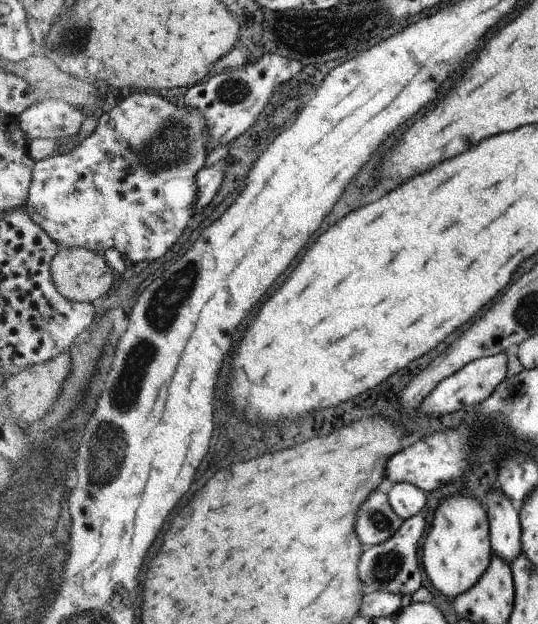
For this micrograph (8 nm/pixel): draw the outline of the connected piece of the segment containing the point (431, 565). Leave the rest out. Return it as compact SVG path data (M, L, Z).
M450 497L434 511L432 527L424 537L422 561L432 585L446 597L458 598L487 573L492 549L488 539L488 517L474 497Z

